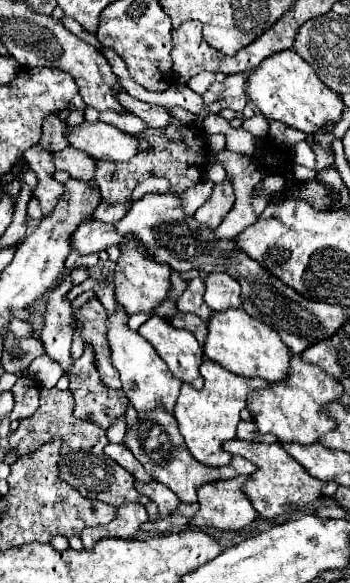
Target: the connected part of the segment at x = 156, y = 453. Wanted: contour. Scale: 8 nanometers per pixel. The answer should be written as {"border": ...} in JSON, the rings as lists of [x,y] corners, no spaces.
{"border":[[[150,410],[150,414],[138,414],[138,422],[134,426],[128,426],[124,434],[124,446],[140,460],[140,464],[146,468],[146,472],[156,480],[168,486],[182,502],[194,504],[196,502],[196,490],[198,486],[214,480],[226,480],[234,476],[248,476],[256,470],[252,462],[248,462],[242,456],[232,456],[230,464],[222,468],[210,468],[204,464],[198,464],[192,454],[186,450],[184,438],[178,432],[178,422],[172,414],[166,414],[166,410]]]}

